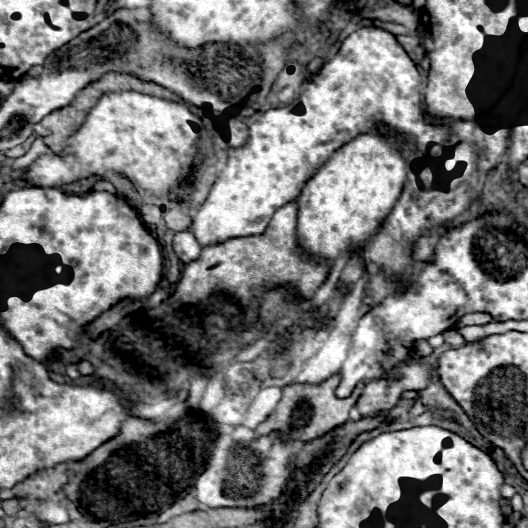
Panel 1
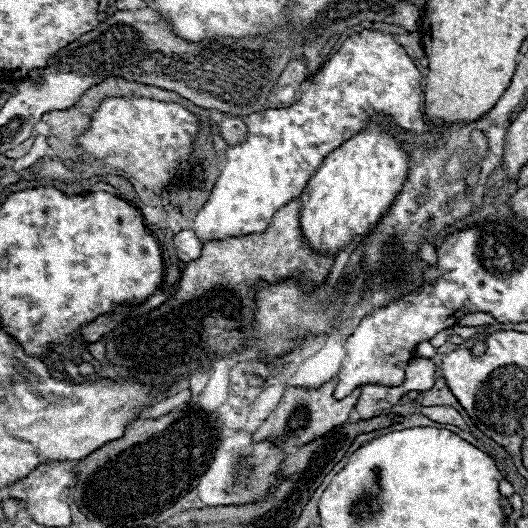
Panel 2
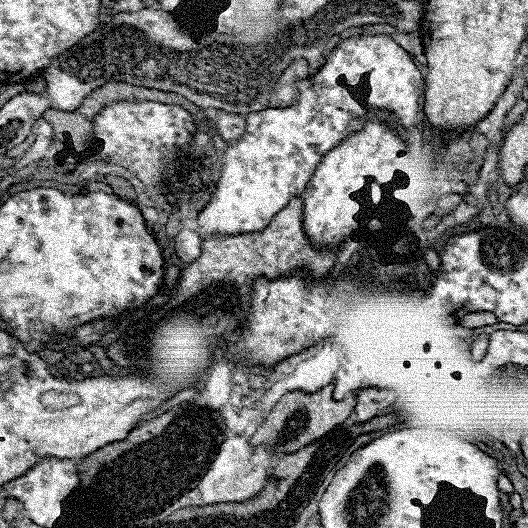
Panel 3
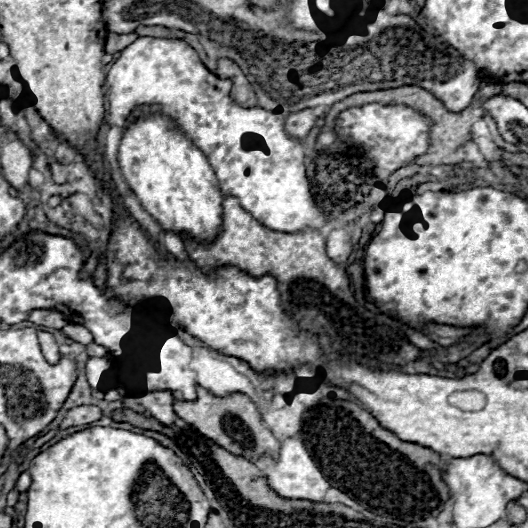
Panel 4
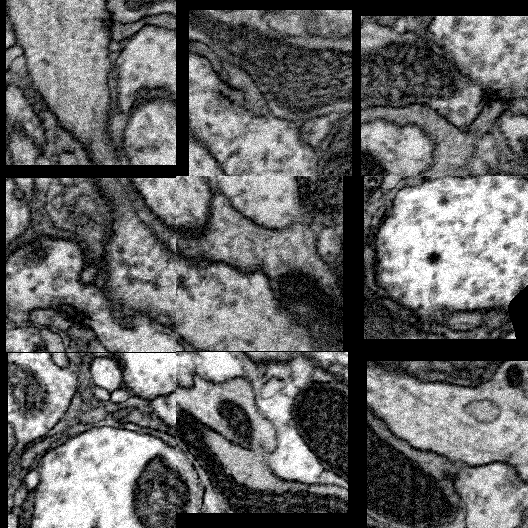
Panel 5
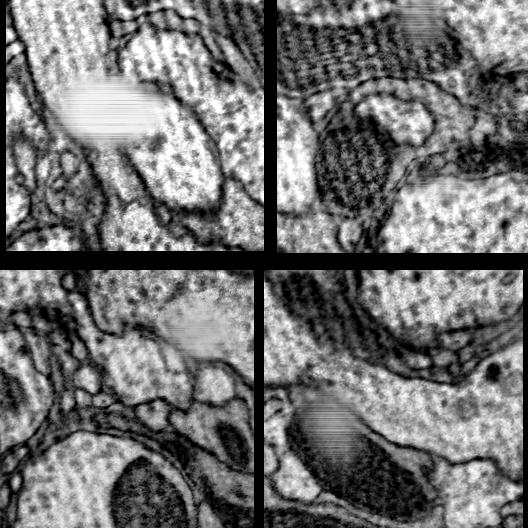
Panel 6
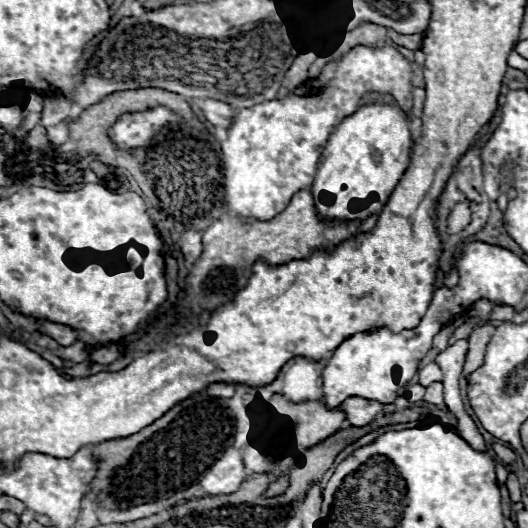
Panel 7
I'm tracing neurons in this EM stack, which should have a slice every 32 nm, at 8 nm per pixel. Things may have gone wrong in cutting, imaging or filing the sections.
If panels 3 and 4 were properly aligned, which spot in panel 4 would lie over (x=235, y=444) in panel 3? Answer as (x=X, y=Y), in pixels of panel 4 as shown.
(x=292, y=444)

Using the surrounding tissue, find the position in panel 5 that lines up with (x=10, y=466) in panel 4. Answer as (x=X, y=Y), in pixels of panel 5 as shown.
(x=17, y=466)

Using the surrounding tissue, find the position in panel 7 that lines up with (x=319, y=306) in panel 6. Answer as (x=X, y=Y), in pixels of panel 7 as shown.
(x=202, y=300)

